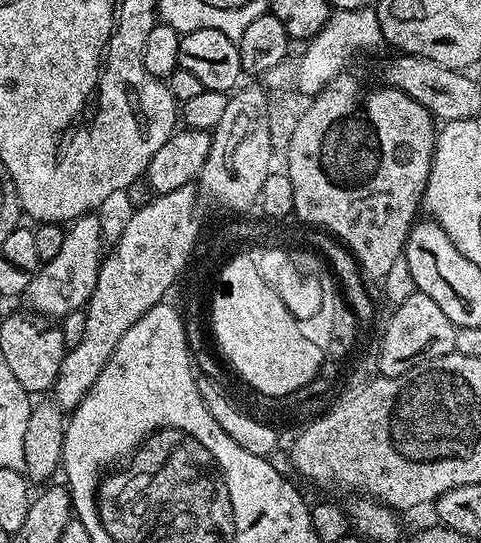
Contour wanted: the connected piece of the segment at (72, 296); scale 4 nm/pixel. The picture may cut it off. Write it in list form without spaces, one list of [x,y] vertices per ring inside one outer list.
[[[96,214],[82,215],[68,224],[63,245],[59,254],[51,257],[51,261],[42,263],[31,277],[23,296],[28,310],[39,315],[48,315],[57,321],[72,311],[80,311],[88,303],[95,289],[95,281],[99,277],[99,269],[103,258],[101,251],[101,223]]]

